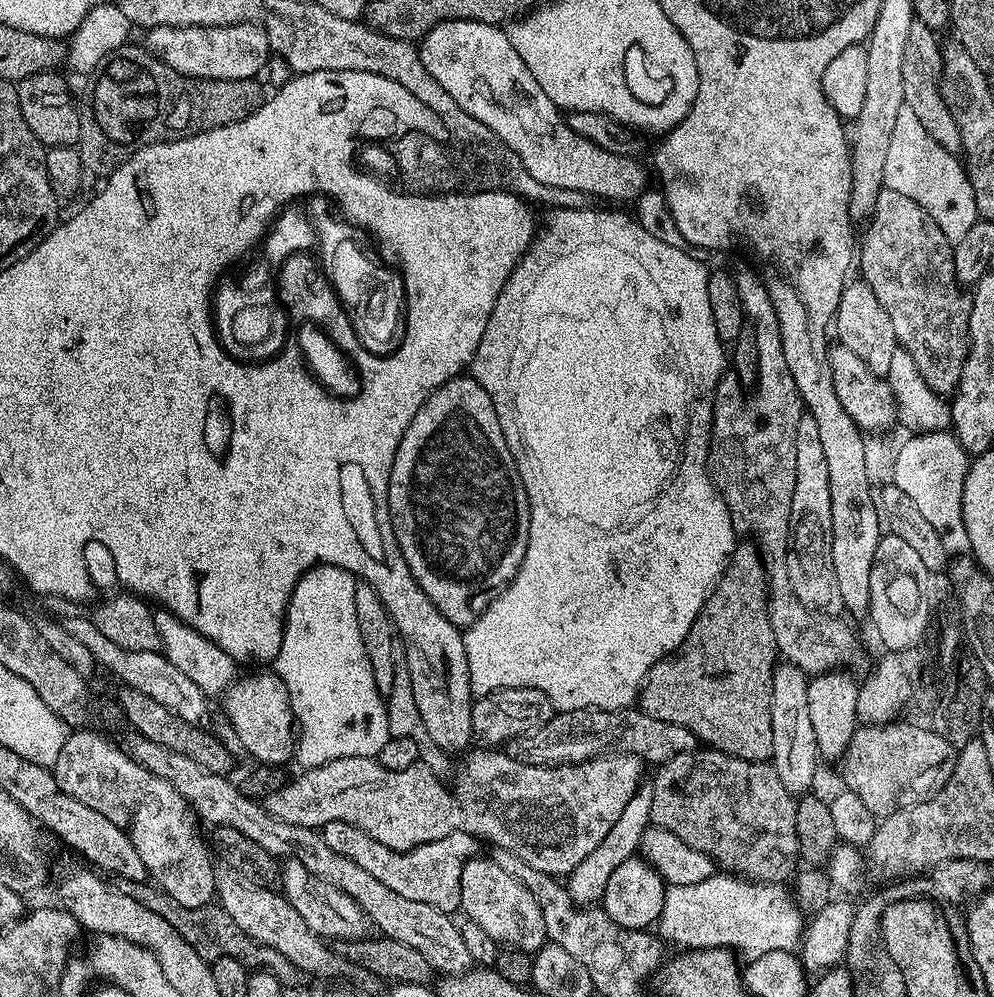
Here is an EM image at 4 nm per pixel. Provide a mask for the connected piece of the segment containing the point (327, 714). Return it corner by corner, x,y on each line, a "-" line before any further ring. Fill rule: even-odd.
317,564
301,576
294,586
292,597
288,599
284,637
274,661
274,672
286,686
292,703
294,724
298,729
294,760
304,770
317,768
338,758
376,758
390,744
385,697
374,686
370,658
366,658
366,646
362,646
362,634
358,634
358,617
354,611
357,583
357,577
344,568
333,564

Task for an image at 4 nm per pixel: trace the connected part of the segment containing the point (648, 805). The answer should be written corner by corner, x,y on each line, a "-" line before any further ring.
642,782
633,798
630,798
625,809
622,810
621,817
614,822
598,847
587,858
582,858
582,862
578,862
578,866
574,866
574,870
568,873
566,887
570,898
575,900
577,905
590,906
603,899
610,875
614,874
614,870
622,862
639,851
642,834
651,825
652,810
653,786
650,782

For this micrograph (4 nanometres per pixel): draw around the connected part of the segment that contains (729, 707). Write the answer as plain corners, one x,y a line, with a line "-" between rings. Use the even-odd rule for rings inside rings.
737,543
735,552
732,553
732,560
721,574
712,593
708,595
708,601
704,603
704,609
698,614
694,626
686,634
684,641
679,644
676,651
670,656
659,660
648,672
644,679
644,685
640,687
640,699
638,707
641,712
650,714
650,718
662,718
662,722
674,722
686,726
696,736
697,741
704,740
709,749
717,752
724,752
727,756
737,756
743,760
762,760
765,762
772,759
772,747
774,746
774,730
772,729
772,671
778,663
778,653
774,642
774,626
770,624
768,613
768,582
764,571
764,561
757,549
751,543

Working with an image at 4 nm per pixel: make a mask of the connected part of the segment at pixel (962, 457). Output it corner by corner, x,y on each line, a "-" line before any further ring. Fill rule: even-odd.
951,431
926,432
923,434
912,434
907,437
909,440
896,452
896,461
892,464
891,483
898,486
909,496
914,506
918,506
922,518
938,530
942,538
942,546
949,554
964,554
969,551
968,531
964,525
964,483
966,474
970,467
970,454
962,447
959,440

